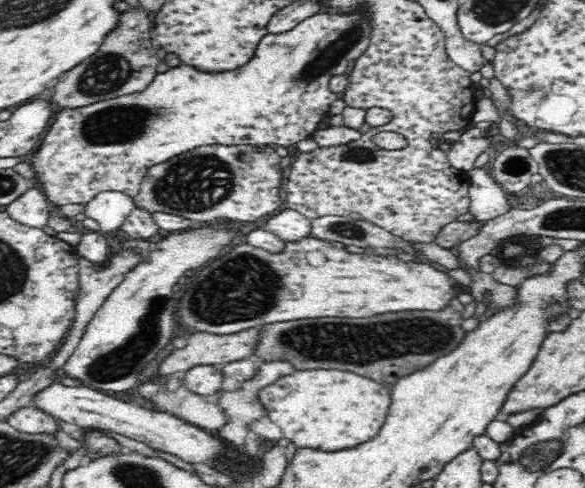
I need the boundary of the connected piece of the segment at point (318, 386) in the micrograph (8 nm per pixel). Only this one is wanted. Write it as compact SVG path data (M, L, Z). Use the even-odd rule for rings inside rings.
M295 370L265 386L259 400L283 436L299 448L343 450L371 440L379 434L391 404L391 393L383 385L344 370Z

